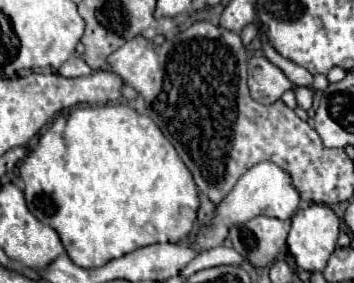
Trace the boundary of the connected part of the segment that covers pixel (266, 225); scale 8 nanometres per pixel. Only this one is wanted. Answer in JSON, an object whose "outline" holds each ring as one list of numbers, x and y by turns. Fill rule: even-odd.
{"outline":[[258,216,230,230,234,250,238,250,252,266,270,264,284,248,290,224,278,218]]}

